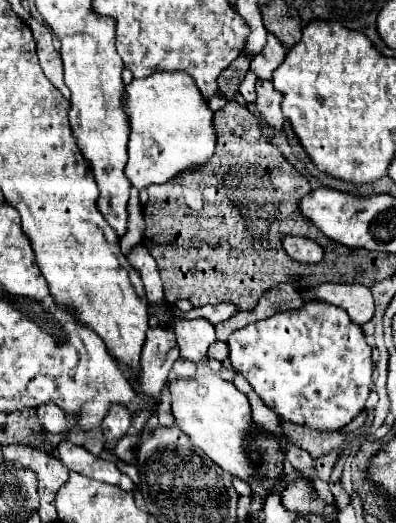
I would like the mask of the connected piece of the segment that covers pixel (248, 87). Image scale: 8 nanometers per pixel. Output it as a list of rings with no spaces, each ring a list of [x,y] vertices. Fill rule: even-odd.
[[[249,71],[245,73],[245,77],[241,81],[239,91],[241,91],[241,95],[245,97],[247,103],[253,103],[255,101],[255,81],[257,81],[257,77],[253,73],[249,73]]]

